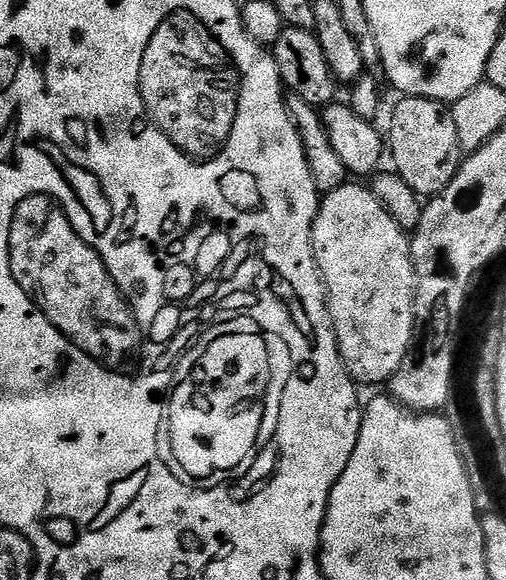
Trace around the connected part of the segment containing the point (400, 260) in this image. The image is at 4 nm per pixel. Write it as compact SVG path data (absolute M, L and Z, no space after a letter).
M345 182L341 188L327 193L327 195L321 199L320 209L314 218L314 226L312 227L312 249L314 250L316 265L320 271L320 277L324 280L324 290L328 293L328 313L332 319L332 329L336 335L338 350L340 351L340 357L346 366L346 370L352 375L357 385L387 385L389 381L391 381L393 374L398 370L398 366L402 366L406 354L413 345L412 333L416 331L416 315L414 314L416 275L414 274L414 266L412 265L412 246L409 233L405 232L403 228L400 228L398 222L394 222L394 218L390 218L387 208L382 206L382 202L378 202L378 198L372 192L371 187L364 185L363 188L360 184L363 183Z

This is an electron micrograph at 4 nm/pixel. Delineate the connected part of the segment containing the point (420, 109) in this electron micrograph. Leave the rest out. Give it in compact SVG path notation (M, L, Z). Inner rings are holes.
M404 96L400 98L400 101L396 104L396 109L392 112L392 121L388 124L388 132L386 128L386 148L390 153L390 160L392 156L391 167L395 172L400 175L402 182L406 182L406 186L410 186L410 190L414 190L417 196L421 198L431 198L438 195L448 183L454 178L454 174L460 169L460 162L462 159L462 149L458 142L458 126L454 126L454 118L452 117L451 111L441 101L431 100L430 98L422 98L421 96Z

